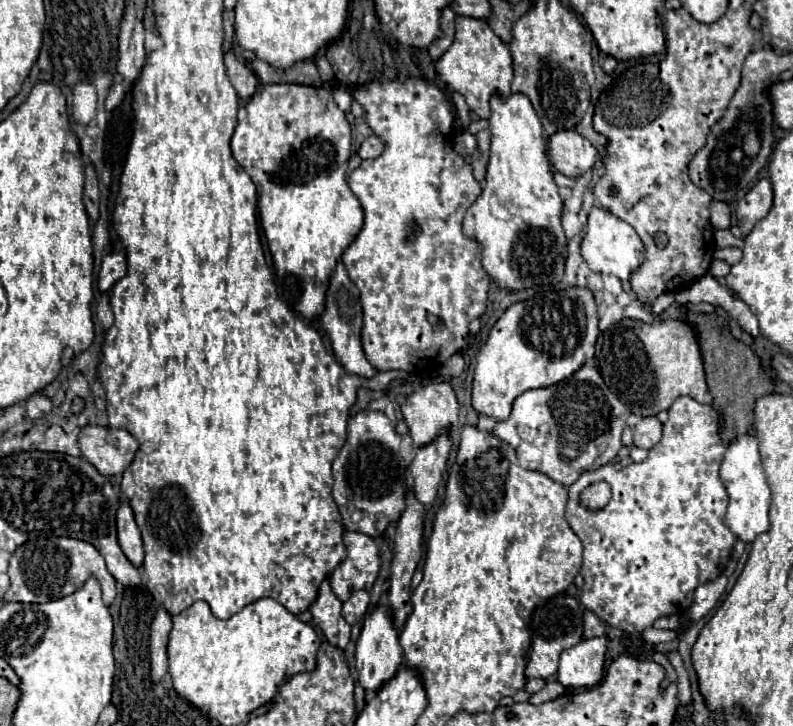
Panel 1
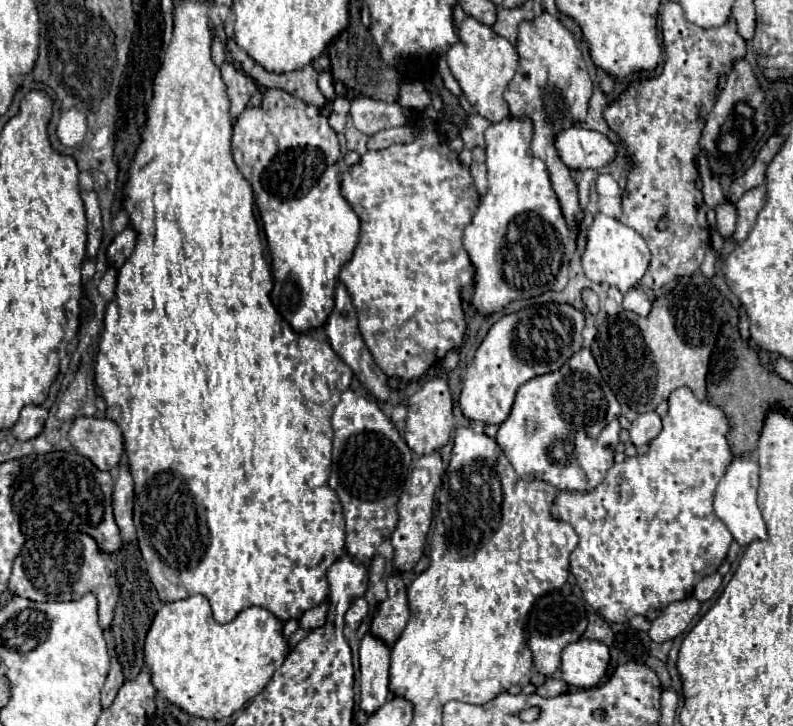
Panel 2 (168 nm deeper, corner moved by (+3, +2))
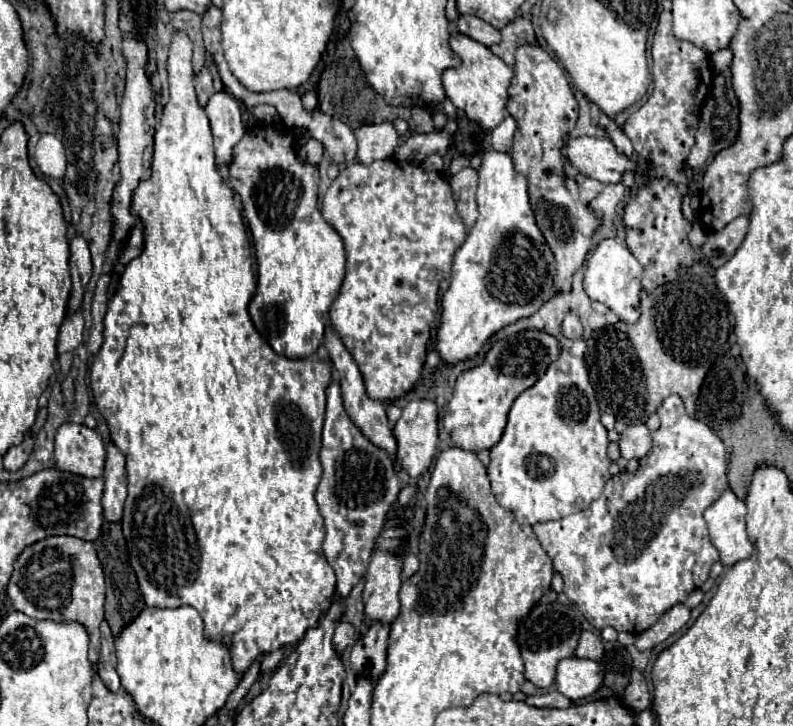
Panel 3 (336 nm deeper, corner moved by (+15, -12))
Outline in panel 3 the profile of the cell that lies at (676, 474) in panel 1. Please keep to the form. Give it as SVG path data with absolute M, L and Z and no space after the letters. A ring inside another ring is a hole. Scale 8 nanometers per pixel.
M669 396L663 400L663 404L659 406L657 414L661 416L661 426L657 432L653 432L653 448L651 452L639 460L639 468L635 472L621 472L617 476L613 476L607 484L605 490L601 494L601 498L597 498L589 510L591 512L577 512L571 516L565 516L561 520L551 520L551 522L539 522L533 526L541 546L547 550L549 558L553 560L553 570L559 572L565 580L565 594L567 598L579 608L579 612L589 620L591 626L595 626L597 630L601 630L603 626L613 626L617 632L631 632L631 634L641 634L643 630L647 630L649 626L653 626L661 614L665 614L669 608L673 608L673 604L683 602L693 590L701 588L701 584L709 578L709 570L711 566L719 560L719 552L717 548L711 544L709 534L707 534L707 524L703 520L703 512L729 488L727 482L727 450L721 442L721 438L703 422L687 416L683 402L679 396Z

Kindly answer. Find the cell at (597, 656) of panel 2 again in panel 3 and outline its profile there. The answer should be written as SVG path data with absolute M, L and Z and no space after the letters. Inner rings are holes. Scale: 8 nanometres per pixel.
M565 658L557 666L555 676L557 690L571 700L581 700L591 696L603 684L603 670L593 660Z

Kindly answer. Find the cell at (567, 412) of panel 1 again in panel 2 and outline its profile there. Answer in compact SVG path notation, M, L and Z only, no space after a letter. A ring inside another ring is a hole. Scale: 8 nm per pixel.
M583 348L581 352L573 354L571 360L561 366L557 372L551 372L551 374L543 374L543 376L537 376L537 378L531 378L529 382L525 382L519 390L517 390L517 396L515 396L515 404L513 404L513 410L509 414L509 418L499 426L497 430L497 444L501 446L501 450L505 452L507 460L513 464L515 472L525 478L525 480L545 480L549 484L553 484L557 490L583 490L583 492L589 492L593 490L597 484L601 484L601 480L605 478L605 472L613 466L613 456L615 456L615 446L619 444L619 426L617 426L617 420L621 416L621 406L615 398L615 394L611 392L611 388L605 384L605 380L601 378L601 372L597 368L597 362L593 360L589 348Z

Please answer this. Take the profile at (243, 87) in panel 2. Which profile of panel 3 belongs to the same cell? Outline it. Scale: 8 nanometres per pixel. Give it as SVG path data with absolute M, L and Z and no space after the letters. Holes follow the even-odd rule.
M217 92L209 98L205 112L215 140L215 162L221 170L225 170L233 162L233 148L245 134L241 106L229 92Z

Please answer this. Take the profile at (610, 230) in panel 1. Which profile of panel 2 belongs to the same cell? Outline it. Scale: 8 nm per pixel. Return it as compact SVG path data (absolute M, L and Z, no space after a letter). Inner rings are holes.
M597 214L591 228L587 230L587 244L585 244L585 252L583 252L583 270L585 276L597 284L609 284L619 288L623 294L629 288L635 288L641 280L641 276L645 274L647 266L649 266L649 248L645 244L645 240L629 226L621 224L615 218L609 218L605 214Z

